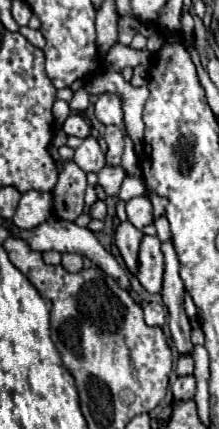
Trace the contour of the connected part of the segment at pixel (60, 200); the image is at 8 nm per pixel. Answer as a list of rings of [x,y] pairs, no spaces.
[[[61,161],[63,169],[51,191],[53,209],[59,219],[75,221],[83,213],[83,195],[87,189],[85,173],[73,161]]]

